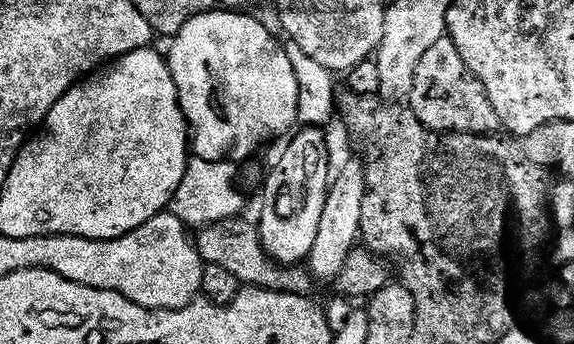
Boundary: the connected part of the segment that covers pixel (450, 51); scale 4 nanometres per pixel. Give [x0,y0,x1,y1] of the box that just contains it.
[407,35,501,134]

